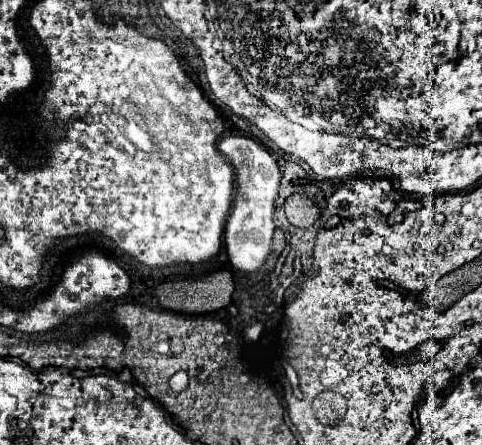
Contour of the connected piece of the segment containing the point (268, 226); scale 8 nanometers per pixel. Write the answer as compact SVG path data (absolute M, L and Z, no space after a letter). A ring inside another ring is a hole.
M228 135L222 137L218 149L230 159L236 169L236 195L232 203L232 213L226 223L224 243L226 253L234 269L252 273L258 271L266 257L272 251L272 233L274 233L274 199L280 185L280 169L274 157L254 139Z

